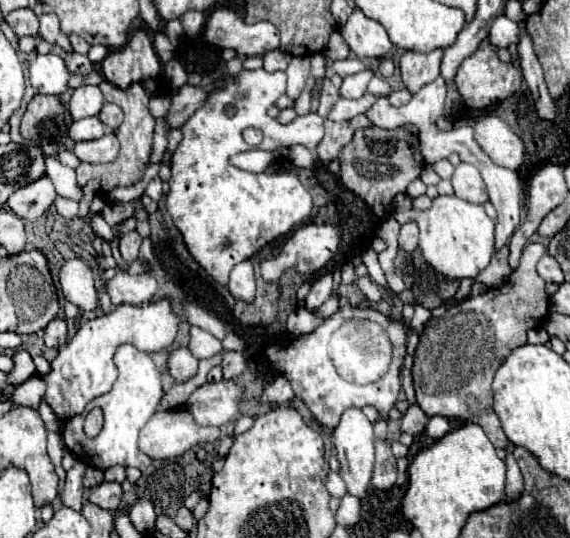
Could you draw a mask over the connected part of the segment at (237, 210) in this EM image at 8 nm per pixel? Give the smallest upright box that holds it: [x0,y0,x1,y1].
[166,68,324,284]

